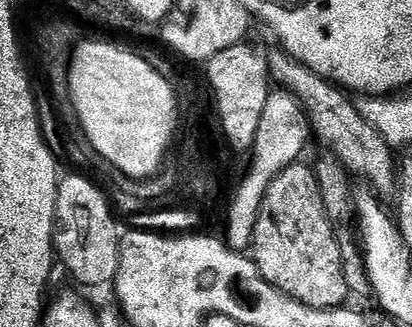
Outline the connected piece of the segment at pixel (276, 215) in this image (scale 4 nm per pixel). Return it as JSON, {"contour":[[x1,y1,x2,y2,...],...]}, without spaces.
{"contour":[[297,162,290,165,272,180,254,229,252,257,260,276,268,280,276,289,282,291,295,302,313,310,333,310,341,307,345,298,351,297,348,284,344,284,344,264,340,264,340,244,334,235,328,212,324,208,324,196,320,196,318,177,311,165]]}

